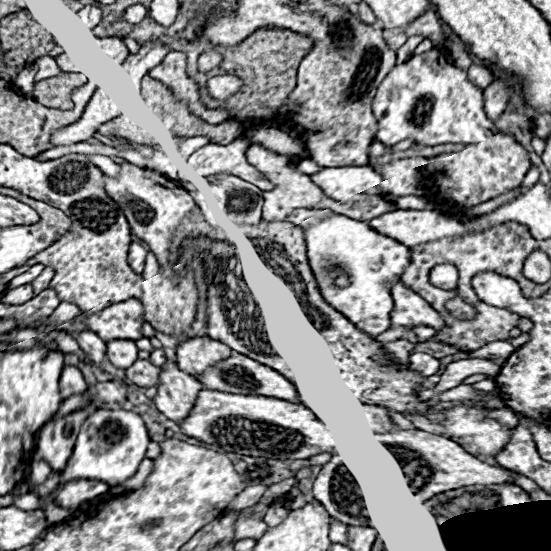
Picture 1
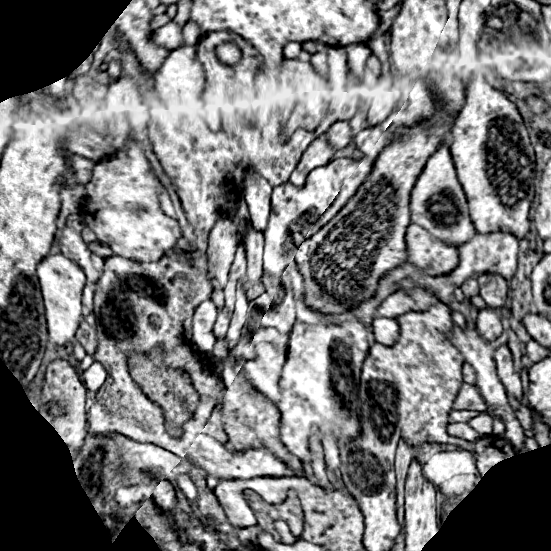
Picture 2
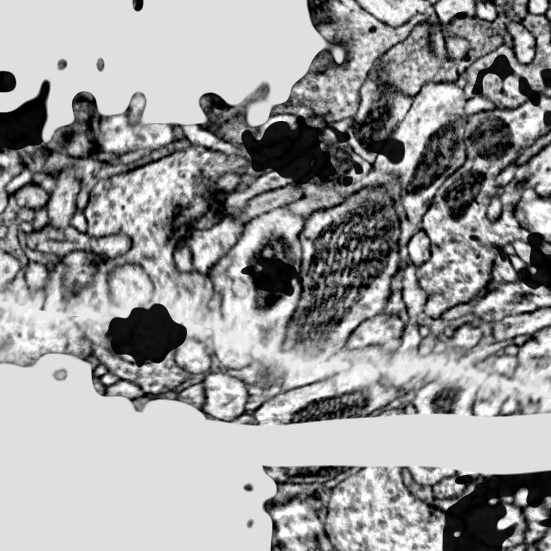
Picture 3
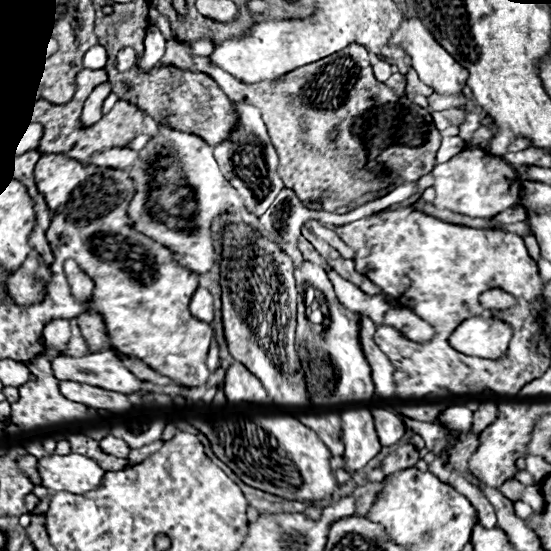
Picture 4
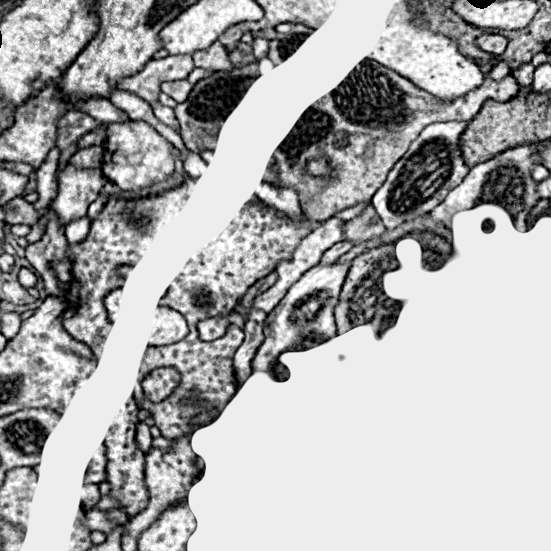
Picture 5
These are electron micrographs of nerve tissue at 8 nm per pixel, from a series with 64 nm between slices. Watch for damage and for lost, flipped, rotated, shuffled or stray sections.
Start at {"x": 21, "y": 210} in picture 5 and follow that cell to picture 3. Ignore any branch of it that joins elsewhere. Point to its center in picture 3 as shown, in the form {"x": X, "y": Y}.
{"x": 30, "y": 197}

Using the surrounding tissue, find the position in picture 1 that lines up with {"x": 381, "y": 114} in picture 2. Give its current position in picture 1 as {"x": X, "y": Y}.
{"x": 414, "y": 363}

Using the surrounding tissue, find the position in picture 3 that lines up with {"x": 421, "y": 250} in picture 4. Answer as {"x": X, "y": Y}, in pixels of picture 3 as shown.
{"x": 170, "y": 183}

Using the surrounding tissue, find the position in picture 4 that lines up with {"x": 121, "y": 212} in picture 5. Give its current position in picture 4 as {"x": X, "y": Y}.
{"x": 500, "y": 236}

